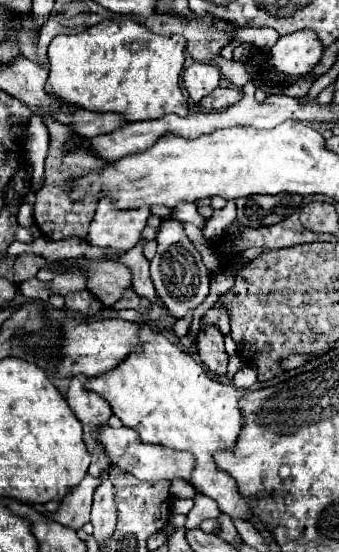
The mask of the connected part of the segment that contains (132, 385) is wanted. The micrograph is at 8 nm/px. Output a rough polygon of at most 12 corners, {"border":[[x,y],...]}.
{"border":[[141,325],[115,369],[89,377],[141,441],[193,453],[191,485],[223,513],[251,501],[217,471],[245,389],[207,375]]}

